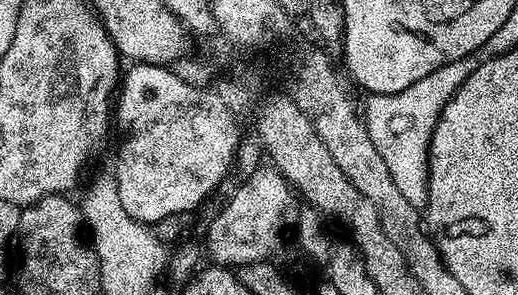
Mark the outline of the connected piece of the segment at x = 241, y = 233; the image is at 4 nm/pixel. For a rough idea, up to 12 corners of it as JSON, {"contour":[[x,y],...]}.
{"contour":[[277,168],[256,169],[206,232],[215,265],[270,260],[296,208]]}

